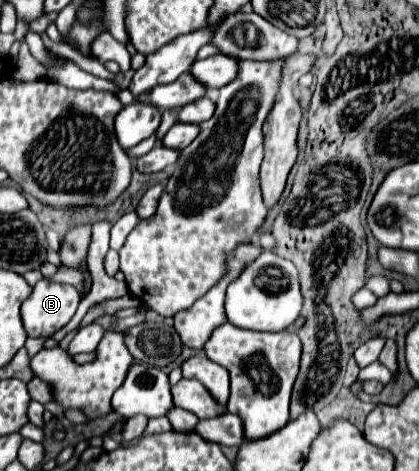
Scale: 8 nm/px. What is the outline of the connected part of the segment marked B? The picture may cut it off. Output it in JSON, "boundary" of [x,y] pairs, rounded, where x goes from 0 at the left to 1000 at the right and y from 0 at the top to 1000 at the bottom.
{"boundary":[[[93,594],[50,650],[55,692],[74,718],[117,718],[184,662],[189,624],[174,607]]]}

